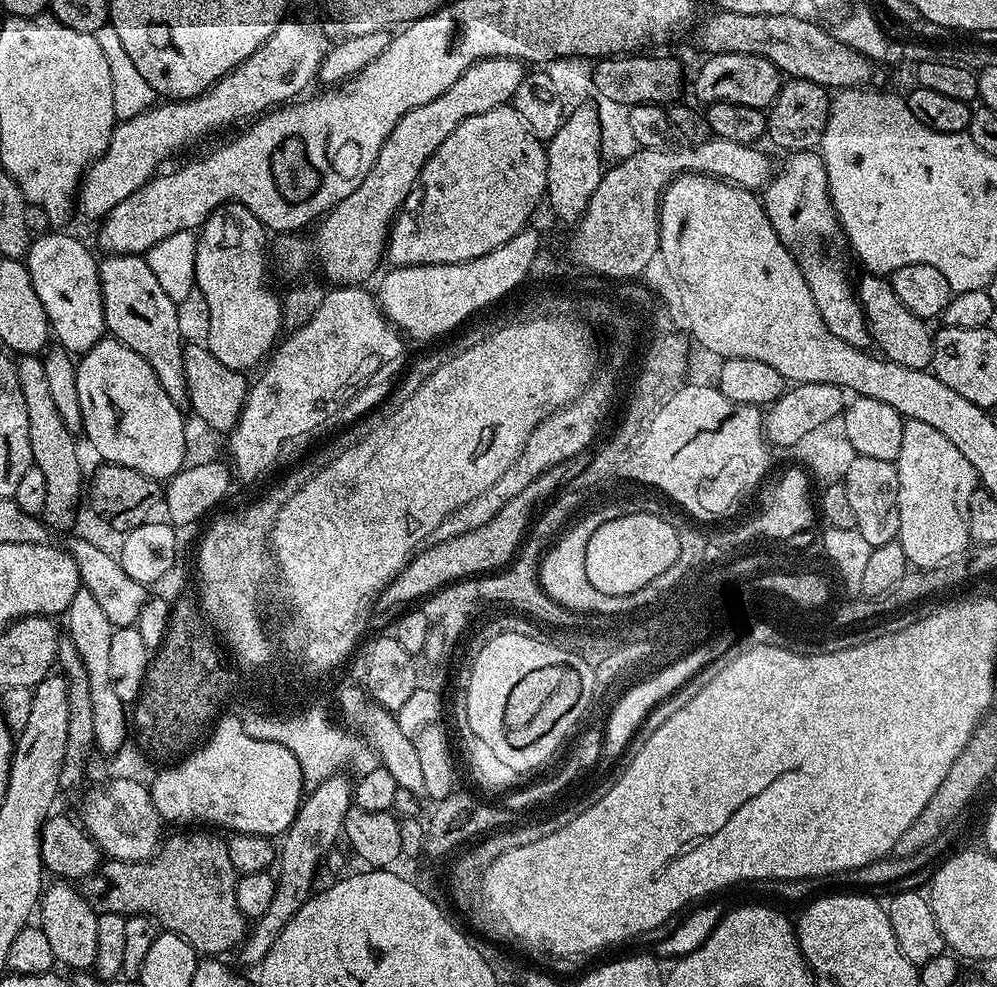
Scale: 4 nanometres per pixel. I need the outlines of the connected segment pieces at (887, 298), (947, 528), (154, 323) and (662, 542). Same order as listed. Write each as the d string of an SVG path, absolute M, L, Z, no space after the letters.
M871 274L861 275L861 280L859 284L858 280L858 295L860 298L860 305L862 306L862 310L866 314L866 322L870 326L870 334L872 335L873 345L878 349L879 355L886 360L893 360L894 362L898 362L902 366L910 366L911 368L922 368L927 369L929 365L932 363L932 338L933 333L931 331L928 332L929 325L925 323L925 321L921 320L919 316L914 315L910 310L906 310L906 306L902 306L902 302L898 302L898 298L894 294L894 290L892 289L891 283L883 276L874 276Z
M905 420L902 430L902 450L894 463L898 474L898 510L900 511L898 539L902 550L913 569L936 567L970 544L968 503L970 494L974 494L978 486L974 466L970 466L970 462L962 458L958 446L954 446L954 442L946 438L946 434L934 430L934 426L926 426L926 422L917 420Z
M105 255L99 261L100 289L102 290L102 310L104 326L111 339L122 342L134 350L141 358L146 358L150 370L158 378L162 390L170 397L170 402L181 410L189 407L186 386L186 366L184 365L185 337L180 337L180 312L177 301L162 290L154 270L150 270L144 256Z
M625 511L624 516L608 521L596 532L596 540L592 540L592 548L588 548L588 576L592 576L592 584L596 588L604 588L604 592L632 592L632 588L640 588L640 584L654 582L656 572L664 572L664 568L674 566L679 556L676 539L680 537L677 525L655 516L652 512Z

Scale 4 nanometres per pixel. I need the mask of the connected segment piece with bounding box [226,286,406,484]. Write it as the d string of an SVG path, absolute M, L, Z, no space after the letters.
M336 286L325 291L322 306L297 332L285 335L267 357L268 369L251 381L248 398L238 422L227 433L228 456L235 479L252 484L272 463L287 440L296 440L320 428L375 372L392 364L404 352L405 337L390 323L380 308L377 297L364 286Z

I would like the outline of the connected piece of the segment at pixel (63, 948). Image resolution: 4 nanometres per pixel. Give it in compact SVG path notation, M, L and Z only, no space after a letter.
M52 882L43 889L38 905L41 928L50 941L53 958L57 965L65 964L71 970L88 970L96 963L98 954L97 912L86 902L79 887L68 882Z

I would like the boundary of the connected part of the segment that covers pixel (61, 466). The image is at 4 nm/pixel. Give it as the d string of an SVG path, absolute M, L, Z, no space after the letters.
M21 355L15 361L18 386L22 386L22 402L26 402L26 422L30 426L30 454L35 468L46 477L46 506L42 519L49 529L68 528L76 520L76 507L80 495L86 492L86 472L80 469L80 452L76 449L77 437L66 425L50 395L46 383L46 370L39 355Z

